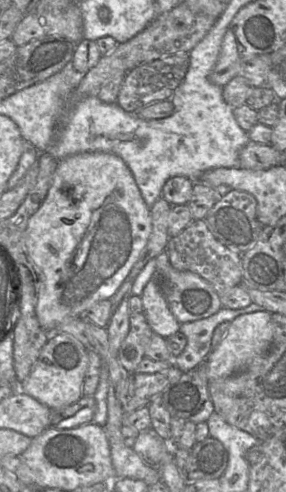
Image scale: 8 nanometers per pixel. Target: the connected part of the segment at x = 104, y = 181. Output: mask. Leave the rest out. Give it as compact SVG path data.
M84 152L59 160L48 193L21 237L23 252L35 269L36 316L42 329L55 332L66 318L80 317L97 301L113 296L139 259L151 231L150 207L121 157L113 153Z

